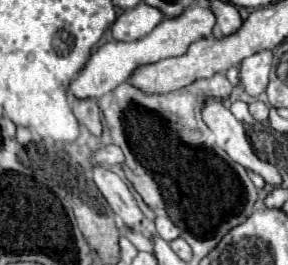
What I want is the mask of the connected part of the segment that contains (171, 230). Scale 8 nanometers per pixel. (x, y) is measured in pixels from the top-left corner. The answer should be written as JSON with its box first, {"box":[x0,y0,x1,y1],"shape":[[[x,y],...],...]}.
{"box":[155,211,181,243],"shape":[[[159,211],[159,213],[157,213],[157,217],[155,217],[155,225],[157,225],[157,233],[159,233],[159,237],[165,239],[167,243],[171,243],[173,239],[177,239],[177,237],[181,235],[179,227],[171,223],[171,219],[169,219],[169,215],[167,215],[165,211]]]}

